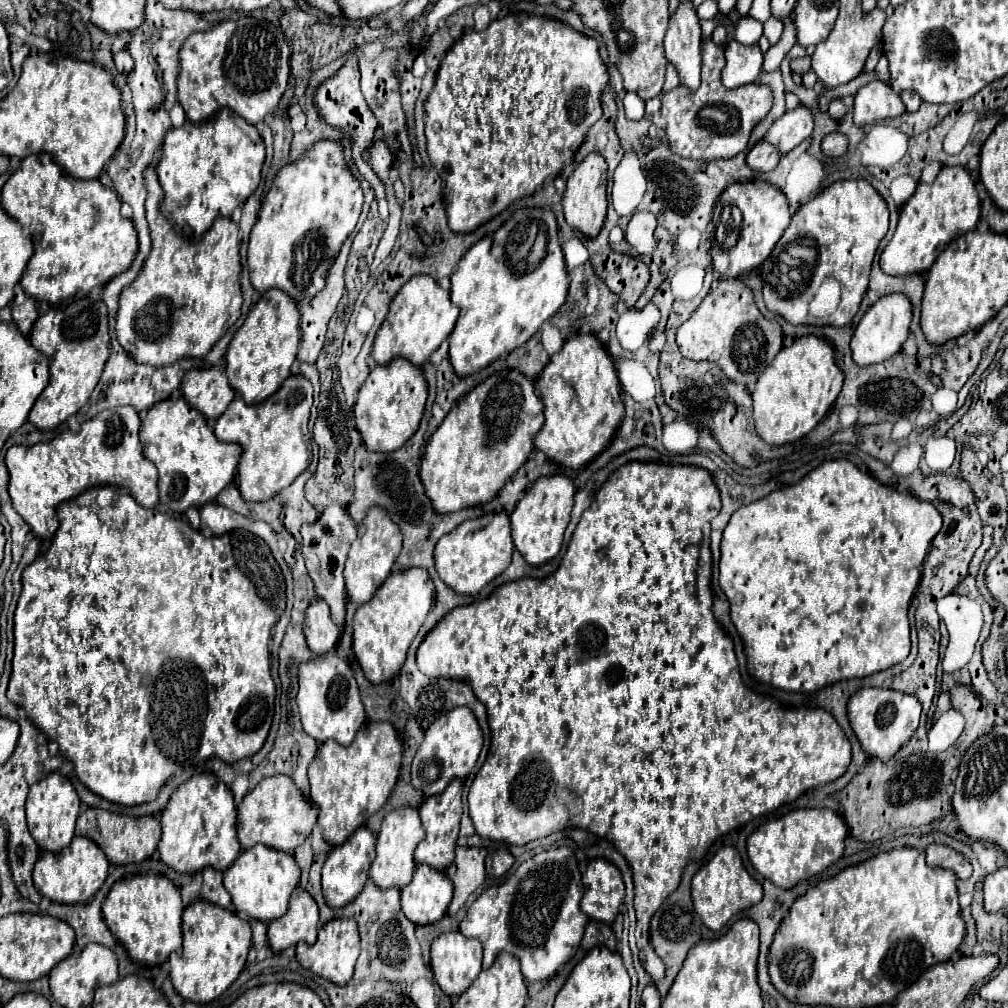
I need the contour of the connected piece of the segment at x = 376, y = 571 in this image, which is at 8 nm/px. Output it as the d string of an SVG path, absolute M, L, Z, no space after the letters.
M370 508L368 516L364 518L364 524L358 528L358 538L352 542L348 558L346 558L346 566L344 566L348 600L354 604L364 604L372 600L374 592L390 576L390 570L400 550L402 550L400 528L396 528L396 524L390 520L390 516L382 508Z

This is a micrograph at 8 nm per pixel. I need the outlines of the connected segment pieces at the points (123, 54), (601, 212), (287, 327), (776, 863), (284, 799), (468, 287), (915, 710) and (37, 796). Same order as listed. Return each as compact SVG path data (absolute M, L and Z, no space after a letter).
M122 48L114 54L114 62L116 62L116 70L122 74L130 74L134 68L134 60L132 60L132 56L128 56L126 48Z
M588 154L586 160L570 174L568 182L566 182L566 192L564 192L564 218L566 222L582 232L586 238L596 238L602 230L604 218L606 218L606 188L608 188L608 164L604 160L604 156L600 154Z
M268 290L250 310L242 328L234 334L226 352L226 376L240 398L248 404L260 404L272 396L290 376L300 342L300 312L296 302L280 290Z
M802 808L762 824L748 838L752 866L780 888L792 888L832 866L844 854L848 828L844 818L830 808Z
M272 776L262 780L252 792L244 796L238 806L238 840L242 848L264 844L282 852L292 852L312 832L318 818L318 810L310 804L288 776Z
M546 208L518 210L510 222L502 224L500 230L496 230L492 236L484 236L482 240L478 240L462 256L450 280L450 298L460 308L460 316L448 338L448 358L458 376L468 376L528 342L540 330L540 326L566 302L568 274L558 238L556 216Z
M860 688L852 698L848 700L848 720L858 736L862 750L868 756L876 756L880 760L890 760L916 732L918 720L920 720L922 704L916 700L916 696L898 692L898 690L886 690L886 688Z
M52 772L46 778L42 778L28 792L28 800L26 800L28 828L30 828L32 838L42 850L60 852L60 848L70 844L70 840L74 838L74 824L76 824L78 814L80 814L80 798L72 782L60 776L58 772Z

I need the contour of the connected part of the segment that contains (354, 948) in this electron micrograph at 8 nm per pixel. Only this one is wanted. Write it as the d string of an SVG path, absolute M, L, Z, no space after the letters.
M336 918L330 920L328 924L324 924L318 930L318 940L314 946L308 946L304 942L300 942L296 946L296 960L302 968L312 970L314 974L334 982L334 984L348 984L352 980L354 974L354 964L360 956L360 936L358 936L358 926L354 920L350 918Z

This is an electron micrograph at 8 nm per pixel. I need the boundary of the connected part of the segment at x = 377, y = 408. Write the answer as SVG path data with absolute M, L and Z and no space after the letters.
M394 358L386 366L372 366L368 380L360 388L354 404L356 428L362 434L362 442L368 452L392 452L400 448L420 424L424 404L428 398L428 384L422 368L404 358Z

